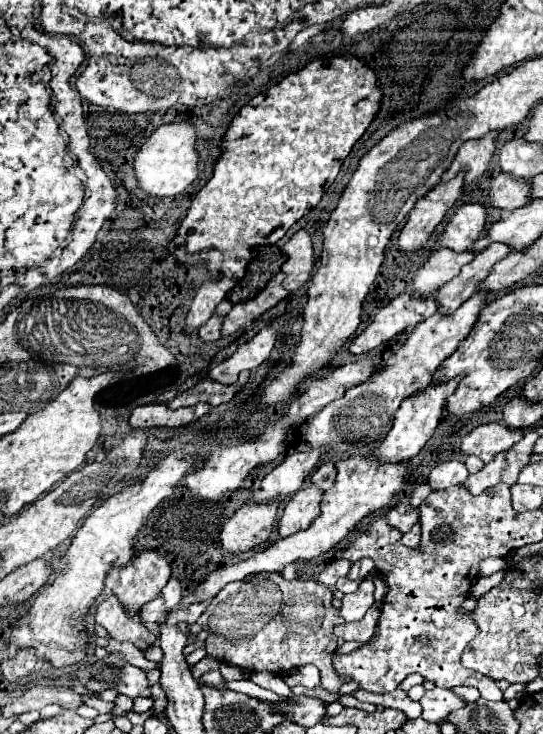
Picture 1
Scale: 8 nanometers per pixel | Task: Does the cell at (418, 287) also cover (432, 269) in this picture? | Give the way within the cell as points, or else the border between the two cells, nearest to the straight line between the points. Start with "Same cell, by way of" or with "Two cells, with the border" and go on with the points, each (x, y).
Same cell, by way of (426, 278)

